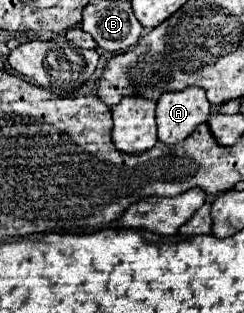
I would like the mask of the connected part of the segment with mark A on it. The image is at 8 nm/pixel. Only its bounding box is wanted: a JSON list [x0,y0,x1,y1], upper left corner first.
[157,86,209,144]

